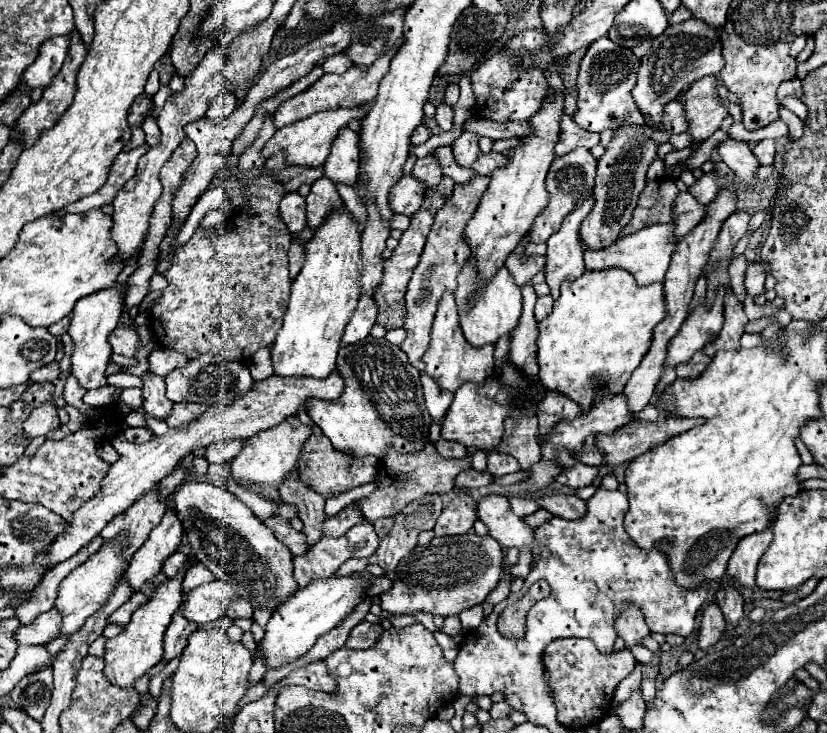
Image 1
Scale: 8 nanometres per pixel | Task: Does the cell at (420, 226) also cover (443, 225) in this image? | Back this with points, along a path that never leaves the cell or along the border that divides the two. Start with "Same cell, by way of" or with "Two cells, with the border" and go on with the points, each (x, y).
Two cells, with the border (416, 266), (424, 251), (426, 238), (430, 233), (434, 216), (442, 209), (442, 206), (449, 200), (449, 197), (452, 197), (454, 187)

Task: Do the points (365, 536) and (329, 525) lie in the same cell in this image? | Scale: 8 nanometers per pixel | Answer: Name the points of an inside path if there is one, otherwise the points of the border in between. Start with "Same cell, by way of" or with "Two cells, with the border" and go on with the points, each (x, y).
Two cells, with the border (323, 535), (334, 538), (346, 535), (354, 524), (362, 521), (363, 517)

